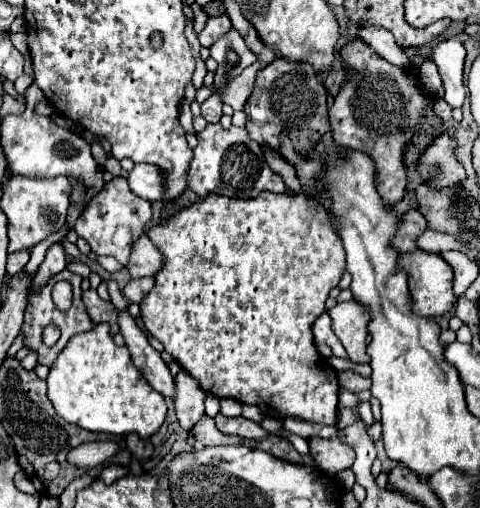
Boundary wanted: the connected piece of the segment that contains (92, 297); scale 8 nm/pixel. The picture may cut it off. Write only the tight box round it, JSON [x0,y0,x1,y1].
[83,289,119,335]

